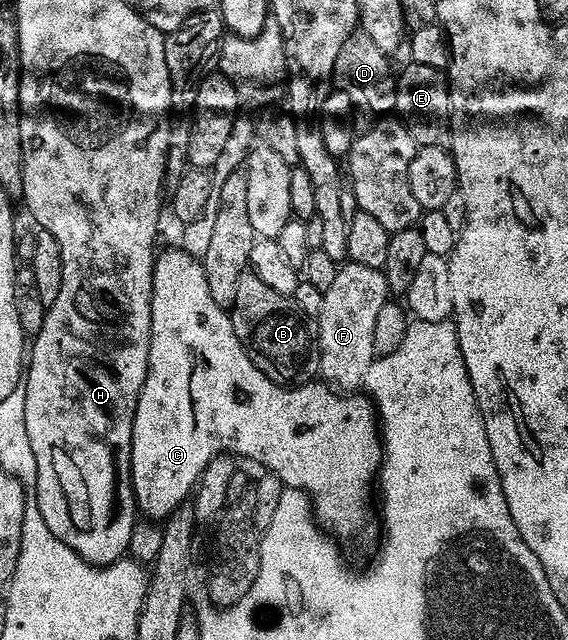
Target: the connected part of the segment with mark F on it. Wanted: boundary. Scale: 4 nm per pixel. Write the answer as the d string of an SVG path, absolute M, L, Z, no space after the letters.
M345 262L338 267L335 282L322 293L322 309L316 316L319 330L319 376L330 388L353 394L364 385L367 366L375 359L375 321L391 293L380 268Z

